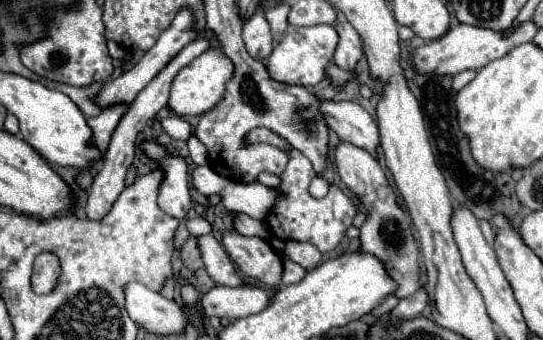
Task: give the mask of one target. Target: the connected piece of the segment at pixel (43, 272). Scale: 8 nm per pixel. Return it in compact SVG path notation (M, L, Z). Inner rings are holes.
M39 254L35 258L31 286L33 290L55 290L61 276L61 264L55 254Z

